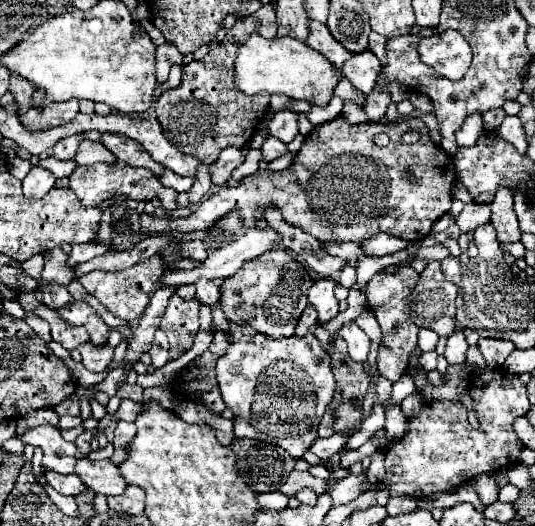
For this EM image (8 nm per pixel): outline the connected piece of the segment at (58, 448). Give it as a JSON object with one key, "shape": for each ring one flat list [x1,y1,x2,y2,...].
{"shape":[[35,426,17,438,27,446,39,446,43,450,43,470,53,470,59,474,71,474,75,470,77,446,73,442,63,440,59,428]]}

